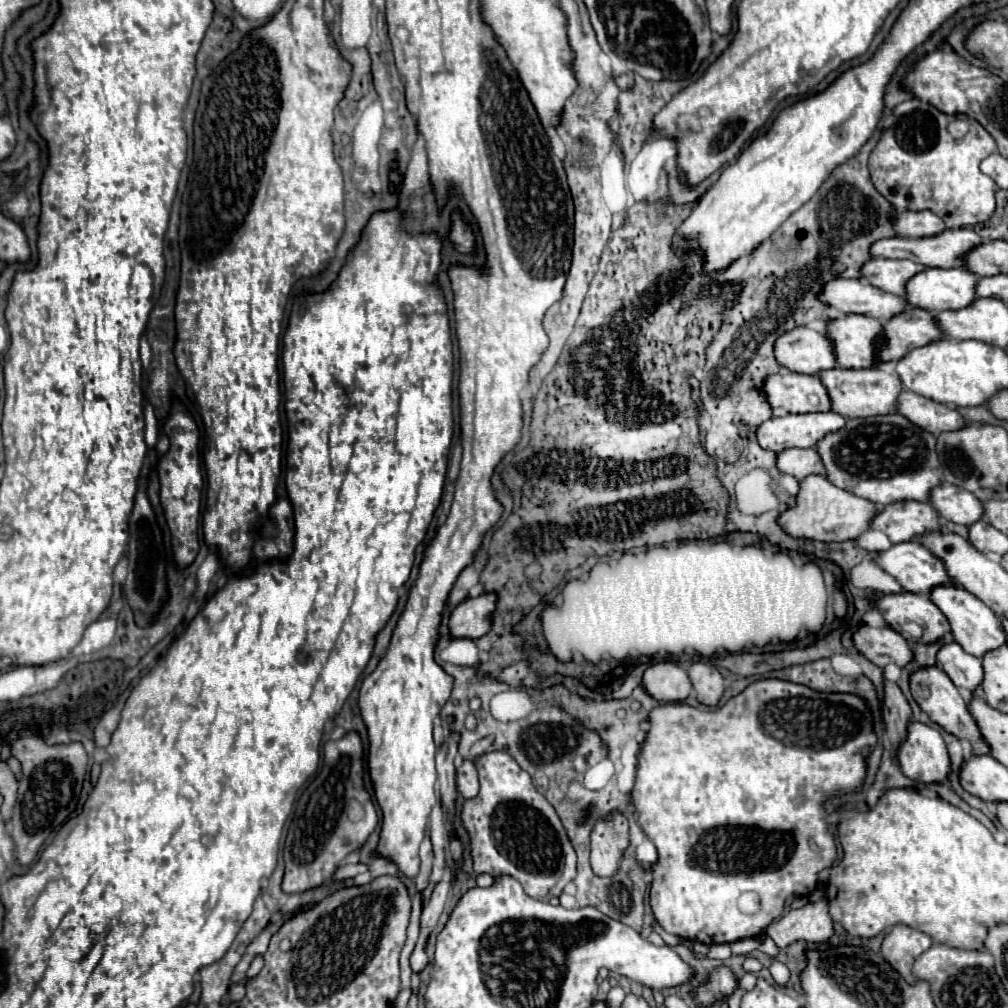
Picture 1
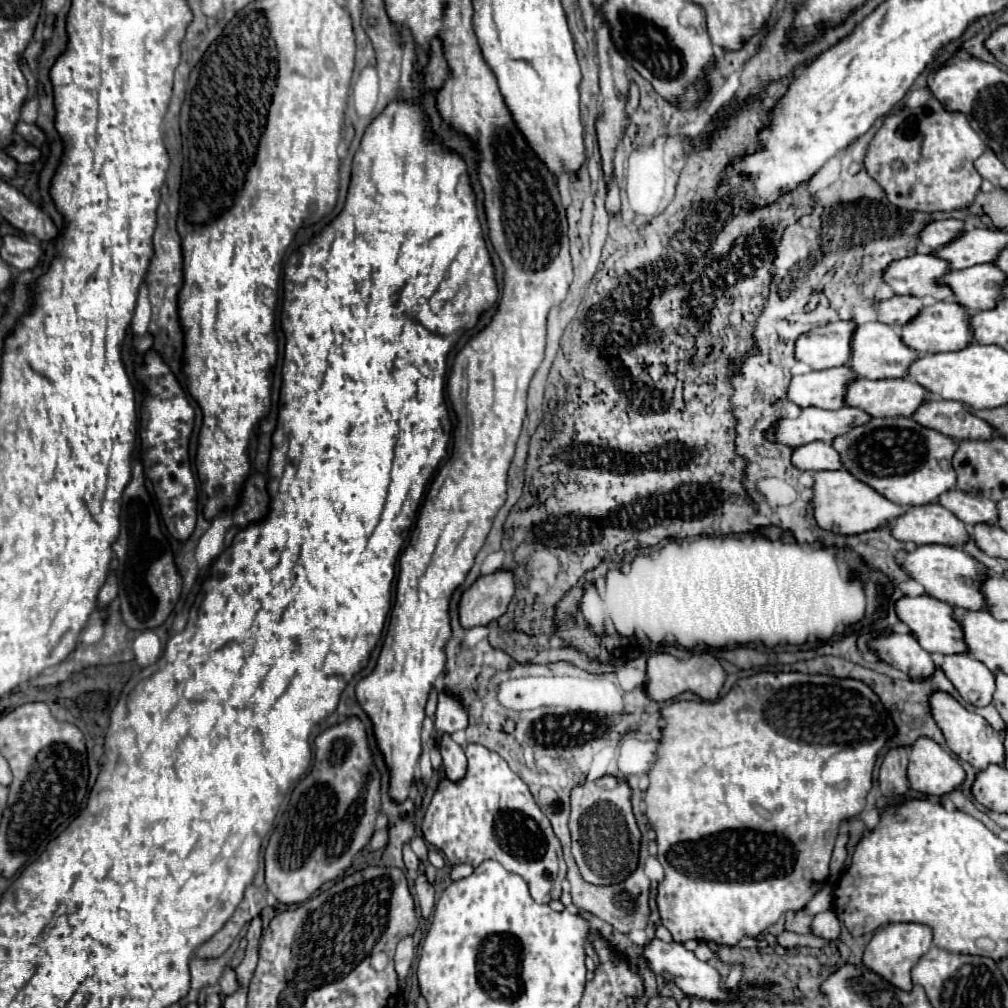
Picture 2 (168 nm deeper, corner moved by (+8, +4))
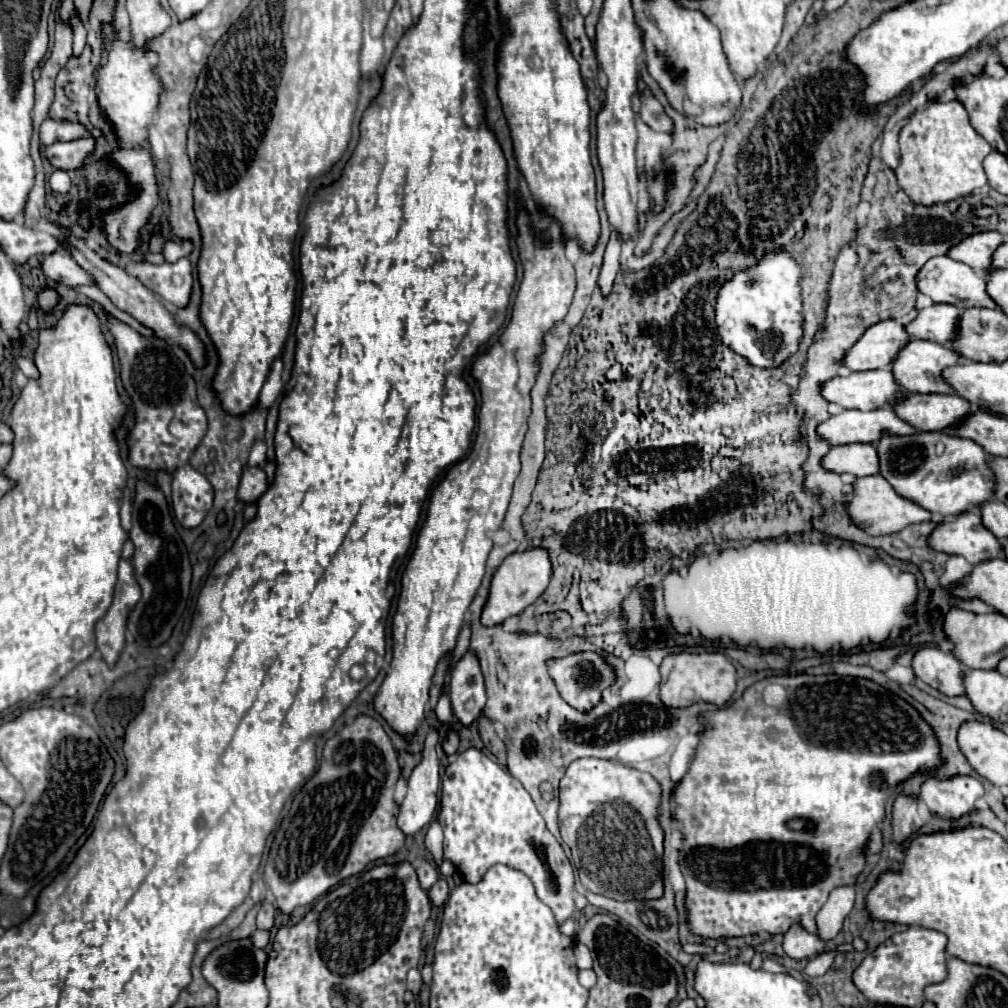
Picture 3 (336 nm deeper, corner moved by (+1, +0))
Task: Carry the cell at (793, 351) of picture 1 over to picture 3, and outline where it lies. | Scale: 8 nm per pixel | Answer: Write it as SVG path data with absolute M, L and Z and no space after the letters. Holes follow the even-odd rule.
M885 320L871 326L859 342L843 358L843 366L849 370L875 370L887 368L895 362L899 348L911 340L911 334L901 322Z

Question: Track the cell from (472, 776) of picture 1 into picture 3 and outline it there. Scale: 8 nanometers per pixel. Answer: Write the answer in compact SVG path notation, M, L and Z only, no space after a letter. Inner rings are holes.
M449 728L445 732L445 738L443 738L443 750L447 756L453 756L457 752L457 748L459 748L459 734Z

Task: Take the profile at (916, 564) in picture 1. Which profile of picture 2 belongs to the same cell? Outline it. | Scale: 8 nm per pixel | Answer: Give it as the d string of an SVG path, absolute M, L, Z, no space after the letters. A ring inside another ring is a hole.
M922 544L914 550L906 552L906 558L900 562L900 566L924 586L926 594L942 600L952 606L962 606L968 610L982 610L984 598L980 594L980 580L984 578L986 570L980 562L970 558L962 548L952 548L946 544Z

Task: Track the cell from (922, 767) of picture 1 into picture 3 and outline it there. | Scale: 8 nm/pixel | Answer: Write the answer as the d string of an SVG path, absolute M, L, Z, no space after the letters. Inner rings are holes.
M953 776L949 780L929 778L921 788L921 800L929 812L943 820L959 820L975 812L975 800L983 796L983 786L971 776Z

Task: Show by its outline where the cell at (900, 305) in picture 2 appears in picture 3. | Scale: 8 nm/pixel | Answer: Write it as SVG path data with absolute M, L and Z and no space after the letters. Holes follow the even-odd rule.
M933 304L919 310L919 316L907 324L911 336L921 340L931 340L937 344L951 344L959 328L961 308L953 304Z

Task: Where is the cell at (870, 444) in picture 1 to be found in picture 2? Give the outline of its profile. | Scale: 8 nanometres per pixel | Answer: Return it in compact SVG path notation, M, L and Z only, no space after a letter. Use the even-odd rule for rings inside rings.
M870 418L848 434L836 436L832 448L840 452L844 470L900 506L936 502L940 494L956 486L956 472L950 462L956 452L956 442L936 430L916 424L912 418Z

